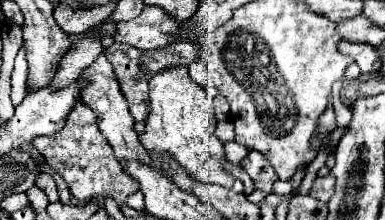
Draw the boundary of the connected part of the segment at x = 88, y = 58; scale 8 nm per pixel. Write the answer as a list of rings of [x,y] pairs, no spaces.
[[[86,37],[86,39],[78,41],[76,47],[62,57],[60,67],[58,67],[56,75],[54,75],[54,79],[48,83],[50,91],[58,91],[58,89],[64,89],[66,85],[74,83],[76,77],[78,77],[78,73],[80,73],[86,65],[94,63],[94,59],[96,59],[102,51],[104,51],[104,49],[102,49],[102,45],[100,45],[100,39],[96,39],[96,37]]]

